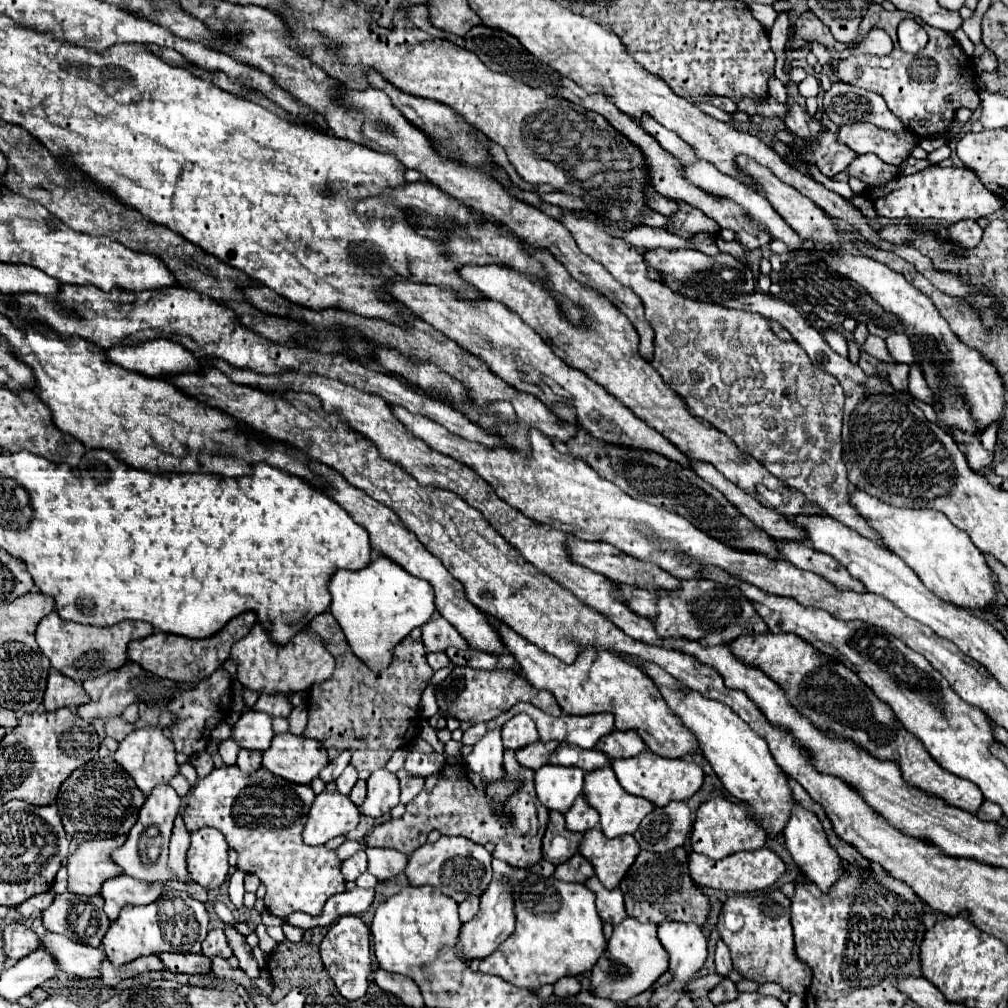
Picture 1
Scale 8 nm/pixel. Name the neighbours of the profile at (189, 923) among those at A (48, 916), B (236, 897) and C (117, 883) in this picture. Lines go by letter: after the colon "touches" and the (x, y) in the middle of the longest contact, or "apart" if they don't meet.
A: touches (104, 934)
B: apart
C: touches (138, 905)

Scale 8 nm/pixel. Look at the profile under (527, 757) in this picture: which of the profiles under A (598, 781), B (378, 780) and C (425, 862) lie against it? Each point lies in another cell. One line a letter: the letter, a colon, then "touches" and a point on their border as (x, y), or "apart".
A: apart
B: apart
C: apart

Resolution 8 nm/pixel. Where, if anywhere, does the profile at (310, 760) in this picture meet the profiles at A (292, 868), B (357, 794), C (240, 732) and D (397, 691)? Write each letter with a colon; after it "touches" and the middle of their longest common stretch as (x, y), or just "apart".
A: touches (284, 778)
B: apart
C: touches (270, 744)
D: touches (315, 740)

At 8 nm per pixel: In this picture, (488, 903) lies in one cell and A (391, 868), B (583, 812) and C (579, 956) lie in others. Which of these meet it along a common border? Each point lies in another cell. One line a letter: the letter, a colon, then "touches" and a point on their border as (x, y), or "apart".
A: apart
B: apart
C: touches (515, 921)

